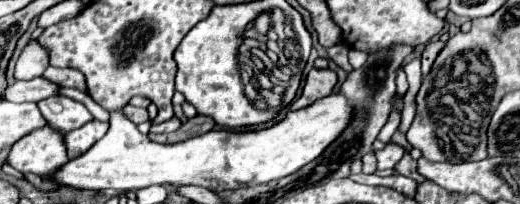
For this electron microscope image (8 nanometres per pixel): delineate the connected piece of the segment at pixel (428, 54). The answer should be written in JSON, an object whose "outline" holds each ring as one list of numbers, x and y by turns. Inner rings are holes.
{"outline":[[437,40,437,42,429,42,429,44,425,46,425,50,423,50,423,60,421,60,421,64,423,64,423,76,427,76,427,72,431,70,433,60,435,60,437,54,443,50,443,46,445,46,445,44,441,44,439,40]]}

